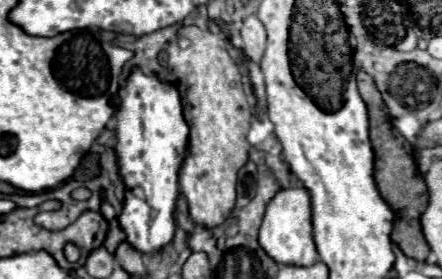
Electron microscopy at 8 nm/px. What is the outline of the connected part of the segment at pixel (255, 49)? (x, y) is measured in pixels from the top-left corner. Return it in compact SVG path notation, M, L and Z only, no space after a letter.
M247 16L243 20L243 28L241 28L241 38L243 38L243 52L245 56L259 64L263 50L265 50L265 28L259 22L257 16Z

